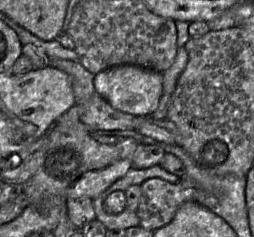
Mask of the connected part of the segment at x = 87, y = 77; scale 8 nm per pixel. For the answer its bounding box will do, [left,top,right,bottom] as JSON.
[50,59,96,104]

